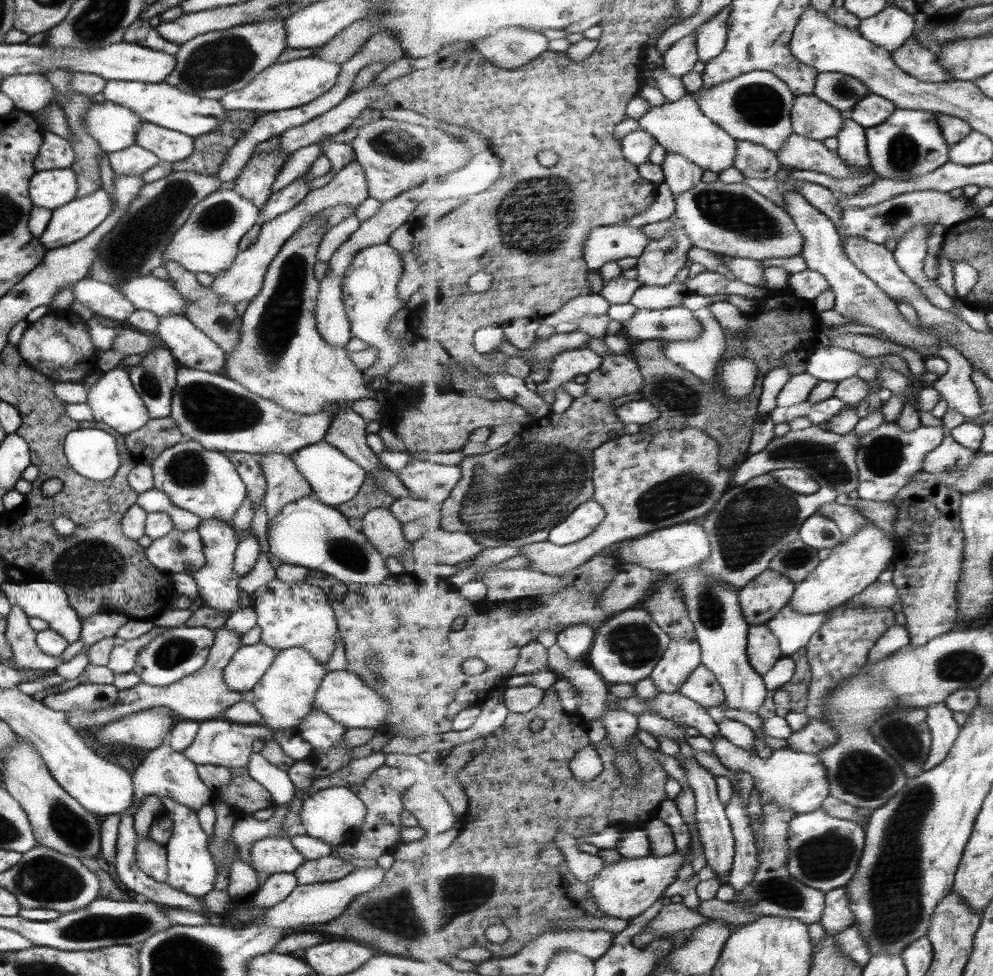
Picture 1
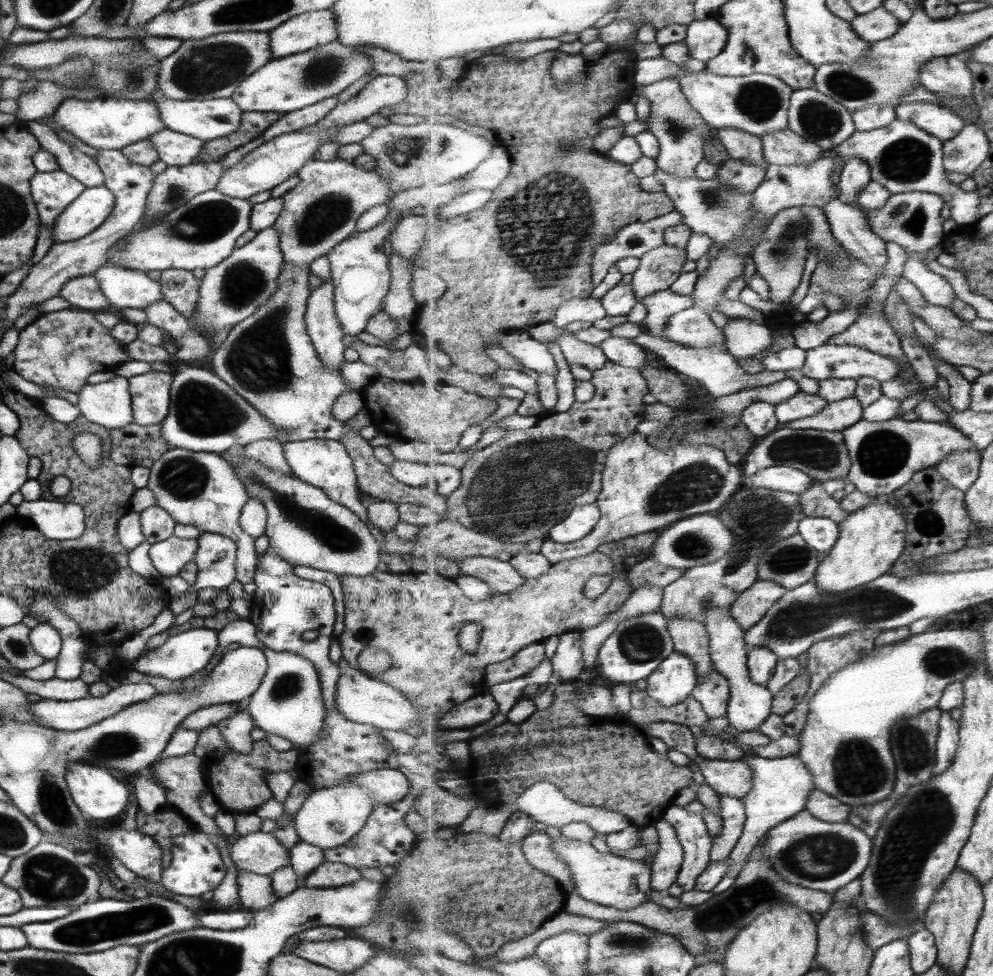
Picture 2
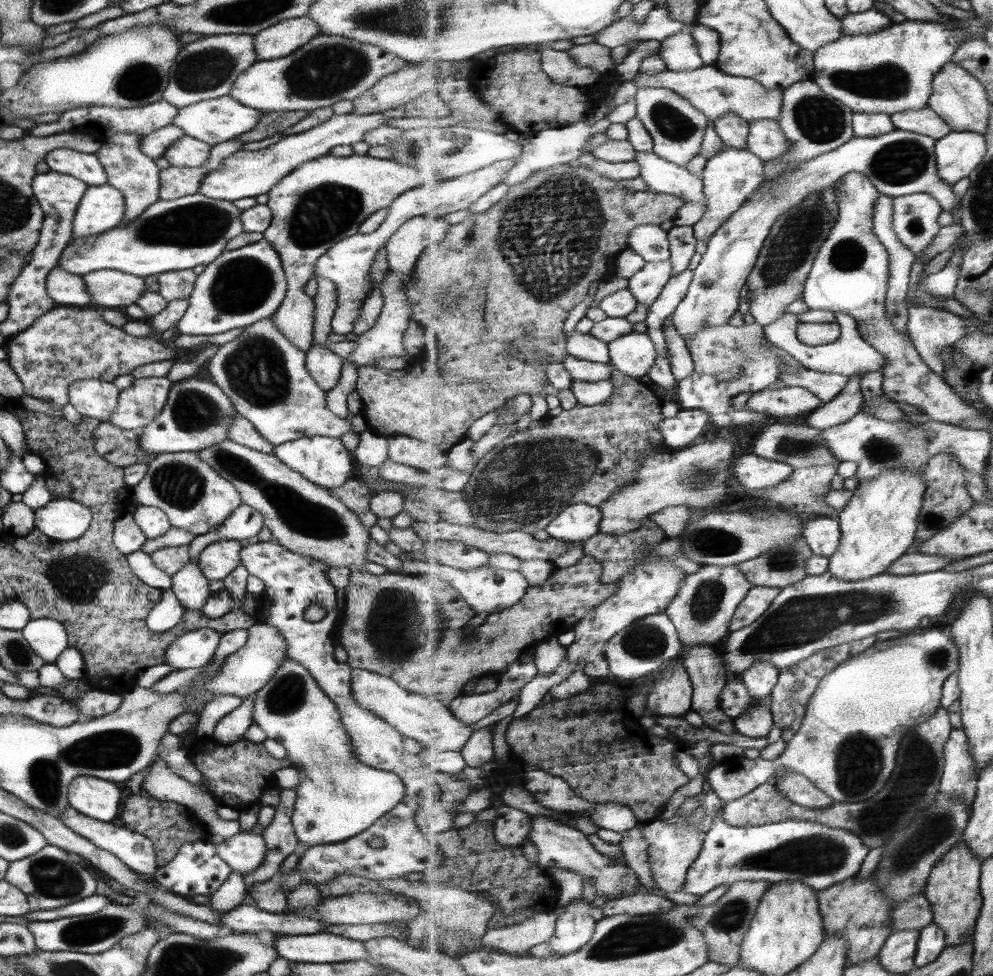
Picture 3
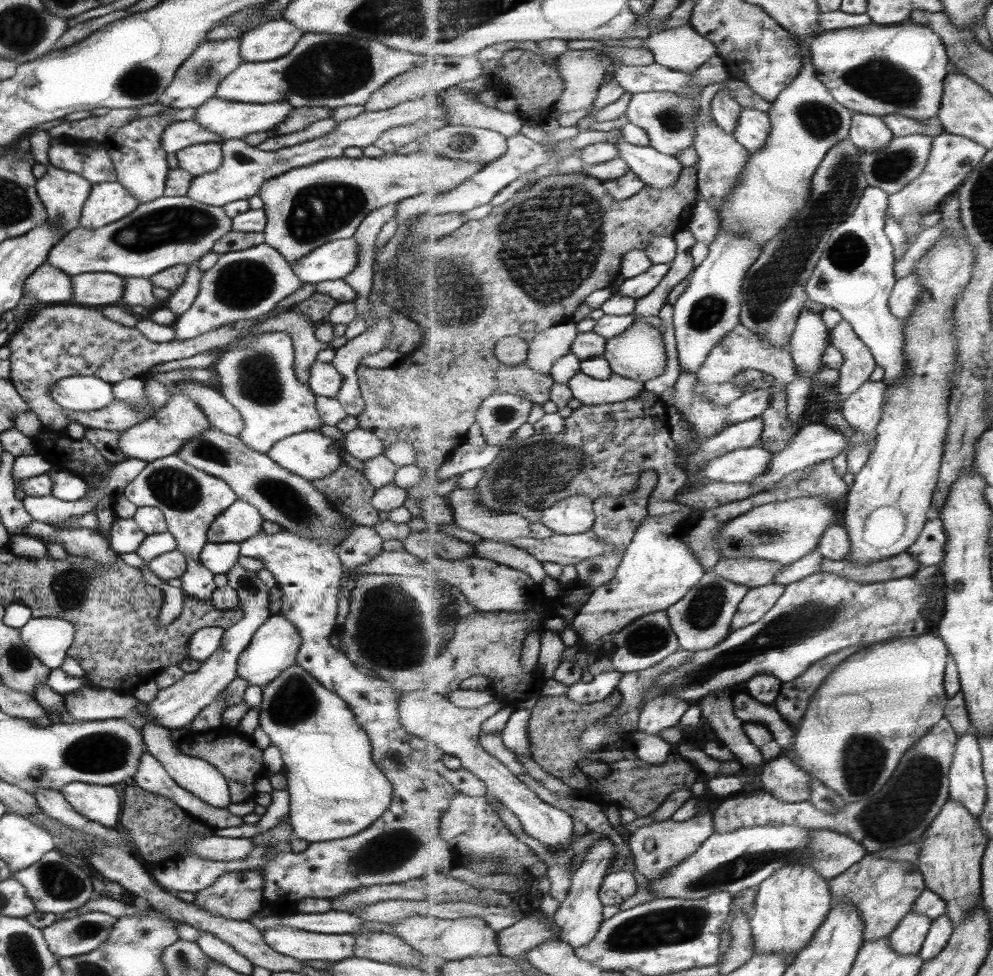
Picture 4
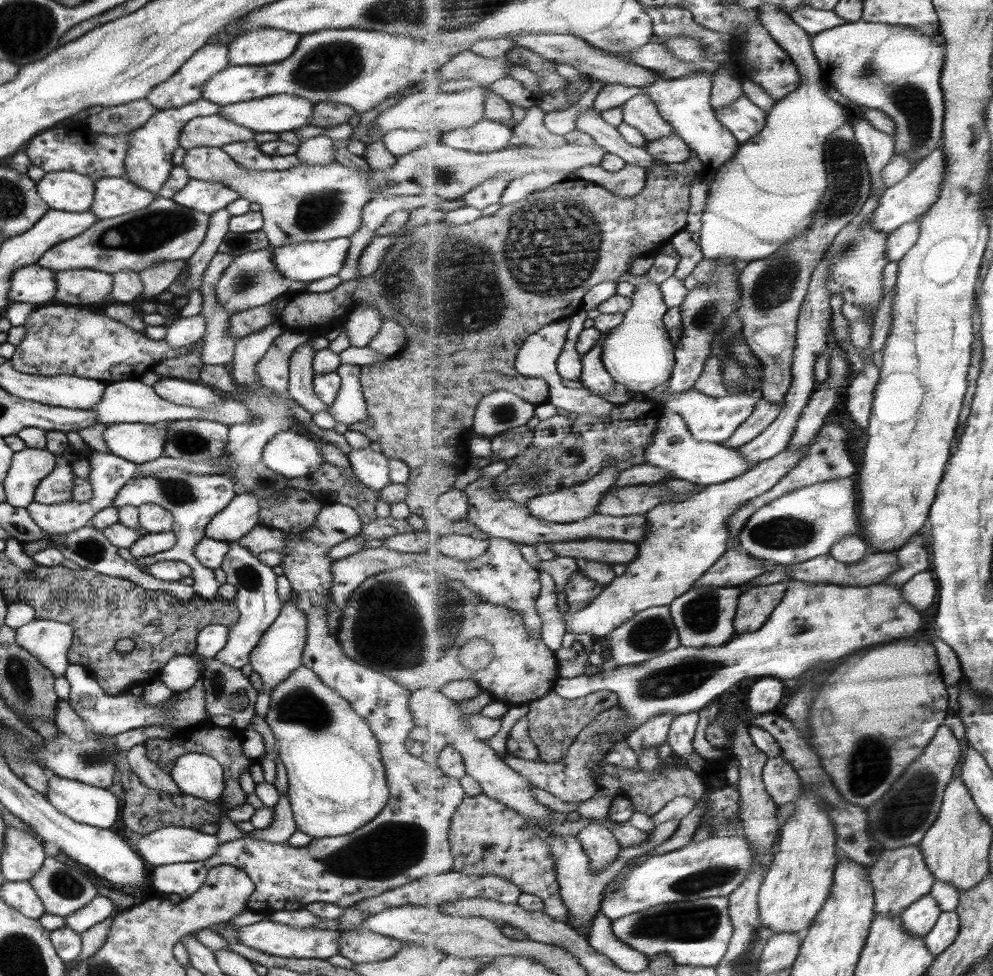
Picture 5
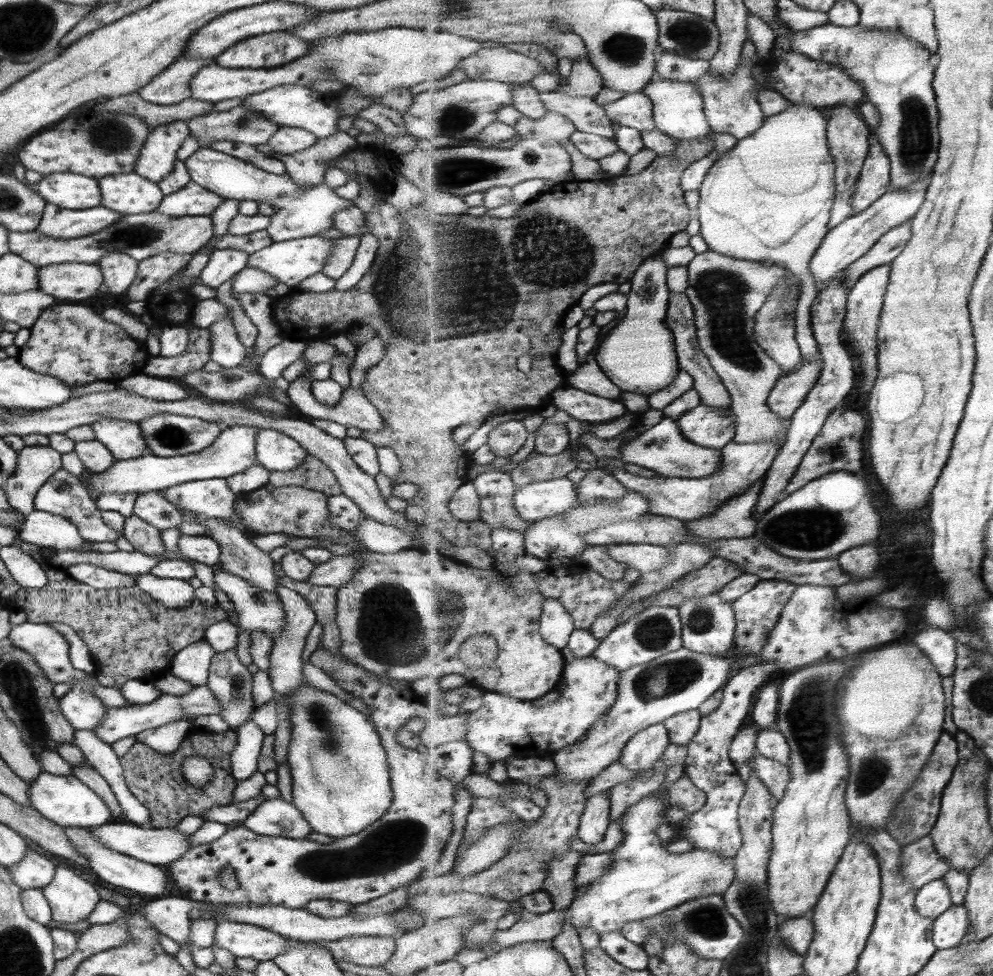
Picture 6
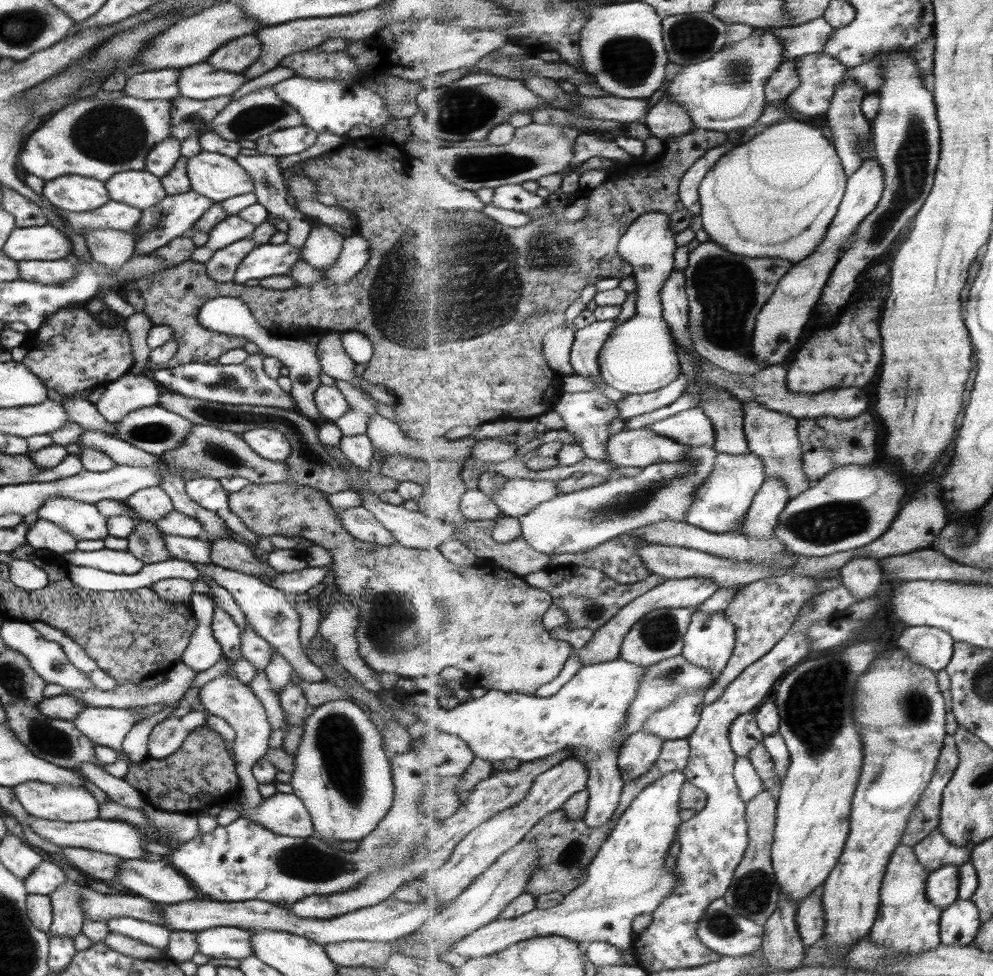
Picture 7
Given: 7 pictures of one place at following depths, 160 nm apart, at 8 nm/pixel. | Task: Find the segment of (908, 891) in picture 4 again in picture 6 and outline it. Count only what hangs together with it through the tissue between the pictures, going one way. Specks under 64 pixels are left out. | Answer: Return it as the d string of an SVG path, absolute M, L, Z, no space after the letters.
M929 834L918 841L903 846L901 855L902 874L916 890L934 882L952 869L935 848L933 837Z

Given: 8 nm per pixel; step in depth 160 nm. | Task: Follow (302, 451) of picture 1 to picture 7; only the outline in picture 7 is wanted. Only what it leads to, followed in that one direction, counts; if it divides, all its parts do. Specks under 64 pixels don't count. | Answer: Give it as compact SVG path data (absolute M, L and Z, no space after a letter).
M253 428L240 436L241 440L261 458L271 462L286 462L290 444L284 435L271 428Z

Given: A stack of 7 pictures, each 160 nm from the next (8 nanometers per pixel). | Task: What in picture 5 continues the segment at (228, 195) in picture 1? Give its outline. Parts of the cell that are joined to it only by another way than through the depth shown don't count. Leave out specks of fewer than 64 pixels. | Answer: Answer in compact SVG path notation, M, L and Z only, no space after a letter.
M156 196L152 201L141 210L99 220L81 234L54 244L36 264L54 273L88 268L111 275L120 270L139 273L162 262L186 261L203 240L209 215L183 208L165 197Z

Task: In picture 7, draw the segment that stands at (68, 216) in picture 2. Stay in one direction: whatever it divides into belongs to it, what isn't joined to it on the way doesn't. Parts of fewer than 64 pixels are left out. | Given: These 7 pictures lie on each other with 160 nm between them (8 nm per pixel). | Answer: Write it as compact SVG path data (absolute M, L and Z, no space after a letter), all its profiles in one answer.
M145 170L117 172L104 183L109 198L139 212L165 198L160 180Z

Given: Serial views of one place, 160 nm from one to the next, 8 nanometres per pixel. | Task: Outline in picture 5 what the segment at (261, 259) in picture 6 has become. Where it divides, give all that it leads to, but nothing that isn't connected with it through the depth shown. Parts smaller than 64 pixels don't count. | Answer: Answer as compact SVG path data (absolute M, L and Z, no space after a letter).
M335 238L325 242L301 242L272 247L272 261L283 278L309 285L315 280L336 276L341 270L350 247L348 238Z

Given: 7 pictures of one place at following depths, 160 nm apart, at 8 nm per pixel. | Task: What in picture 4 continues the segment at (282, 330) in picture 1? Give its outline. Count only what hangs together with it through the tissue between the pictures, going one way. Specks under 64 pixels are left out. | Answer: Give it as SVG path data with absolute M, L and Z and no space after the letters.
M262 332L242 347L227 347L218 353L213 363L213 372L219 393L240 414L243 431L237 437L246 447L266 453L278 440L306 431L319 431L321 420L315 408L315 395L308 385L297 380L294 371L294 350L286 332Z

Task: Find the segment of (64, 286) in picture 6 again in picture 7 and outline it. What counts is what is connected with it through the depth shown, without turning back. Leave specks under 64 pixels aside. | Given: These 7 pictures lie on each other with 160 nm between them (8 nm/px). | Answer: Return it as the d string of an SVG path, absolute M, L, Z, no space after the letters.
M67 259L41 261L17 261L19 277L17 279L39 285L63 284L75 277L76 268Z

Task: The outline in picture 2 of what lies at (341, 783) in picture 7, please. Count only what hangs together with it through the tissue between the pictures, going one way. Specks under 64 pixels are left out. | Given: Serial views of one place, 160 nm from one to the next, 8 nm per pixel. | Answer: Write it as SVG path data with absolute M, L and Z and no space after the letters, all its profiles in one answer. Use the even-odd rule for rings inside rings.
M266 647L262 649L266 659L266 672L262 676L261 684L257 690L247 698L243 707L251 715L254 728L259 728L265 733L274 734L290 740L296 748L304 748L311 744L322 731L322 720L324 717L323 700L321 699L321 688L319 674L313 668L309 660L295 652L274 652ZM385 768L359 773L337 786L312 790L294 814L297 836L299 840L323 850L341 847L357 834L375 806L387 806L401 800L409 790L408 784L401 772Z

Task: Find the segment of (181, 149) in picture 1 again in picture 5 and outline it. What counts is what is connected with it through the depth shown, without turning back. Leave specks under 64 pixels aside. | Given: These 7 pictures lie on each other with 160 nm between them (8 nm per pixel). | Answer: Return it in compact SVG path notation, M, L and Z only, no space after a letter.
M429 143L428 145L422 145L421 147L409 152L403 156L395 157L395 162L393 162L393 166L389 166L387 170L371 170L362 164L359 168L345 168L345 166L341 166L341 164L337 164L337 162L331 162L331 164L323 164L323 166L297 166L291 169L286 169L285 171L247 171L247 169L243 169L243 167L239 167L239 165L235 165L235 162L229 158L224 151L221 151L216 147L209 146L201 146L196 148L189 148L185 152L185 156L183 158L181 167L186 171L188 179L199 180L203 182L213 182L213 184L223 184L223 186L227 186L227 188L231 188L231 190L235 190L239 197L248 200L249 203L255 203L261 207L262 214L262 231L264 232L265 238L268 240L269 247L275 246L287 246L288 244L297 244L298 242L325 242L327 240L335 239L335 238L348 238L355 231L360 228L361 221L361 209L363 206L369 202L370 198L375 197L375 195L393 195L393 196L418 196L418 195L428 195L428 196L439 196L445 200L461 200L465 194L471 193L473 190L477 188L477 186L481 186L481 184L485 184L485 182L489 182L489 180L493 180L493 178L503 178L503 180L517 180L517 178L521 178L521 176L525 176L525 174L533 174L533 172L563 172L563 174L571 174L571 172L576 172L581 169L581 167L589 166L589 165L601 165L601 161L603 161L603 157L605 157L605 150L602 147L595 146L579 146L577 144L568 144L567 146L561 146L556 148L543 148L539 149L536 147L524 146L524 148L515 148L510 147L503 151L489 152L489 153L477 153L477 152L468 152L465 150L455 149L447 147L442 143Z

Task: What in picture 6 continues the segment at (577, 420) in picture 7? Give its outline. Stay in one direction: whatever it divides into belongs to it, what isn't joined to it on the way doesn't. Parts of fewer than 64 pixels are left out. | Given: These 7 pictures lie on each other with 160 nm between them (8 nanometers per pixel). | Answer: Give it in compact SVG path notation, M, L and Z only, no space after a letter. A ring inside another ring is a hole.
M566 385L553 392L551 404L568 412L574 419L592 423L604 418L617 418L628 411L620 400L603 398ZM733 440L720 451L722 452L720 470L705 478L663 477L657 479L655 475L651 478L645 478L627 472L625 462L619 458L602 458L596 464L609 470L609 473L615 476L623 486L644 494L650 500L651 513L690 521L712 515L730 498L748 491L754 482L765 478L769 474L774 460L780 454L780 446L773 441L741 444Z

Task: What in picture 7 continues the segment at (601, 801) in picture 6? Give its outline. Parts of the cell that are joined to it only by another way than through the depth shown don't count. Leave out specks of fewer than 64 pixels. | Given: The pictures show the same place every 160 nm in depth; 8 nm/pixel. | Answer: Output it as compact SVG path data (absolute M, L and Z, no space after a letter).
M618 659L583 666L559 693L549 698L519 692L487 691L479 699L463 704L449 701L437 707L407 705L401 701L402 696L396 696L389 689L378 692L378 698L400 716L409 711L424 725L437 725L442 731L460 736L476 756L491 763L506 758L531 762L555 755L560 750L569 752L571 758L585 762L589 770L587 790L590 801L584 821L591 828L601 828L612 820L620 807L626 782L621 775L619 753L629 736L624 726L645 674L647 668Z

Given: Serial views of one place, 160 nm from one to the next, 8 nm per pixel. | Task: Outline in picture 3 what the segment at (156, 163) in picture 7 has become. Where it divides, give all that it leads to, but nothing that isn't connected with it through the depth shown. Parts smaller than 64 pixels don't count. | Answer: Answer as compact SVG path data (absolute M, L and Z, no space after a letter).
M114 134L106 137L102 141L101 147L94 153L99 165L105 171L106 184L119 191L125 201L123 218L121 218L121 222L117 224L117 227L137 219L137 216L140 216L149 205L158 200L160 171L151 158L141 153L139 142L141 142L140 134Z

